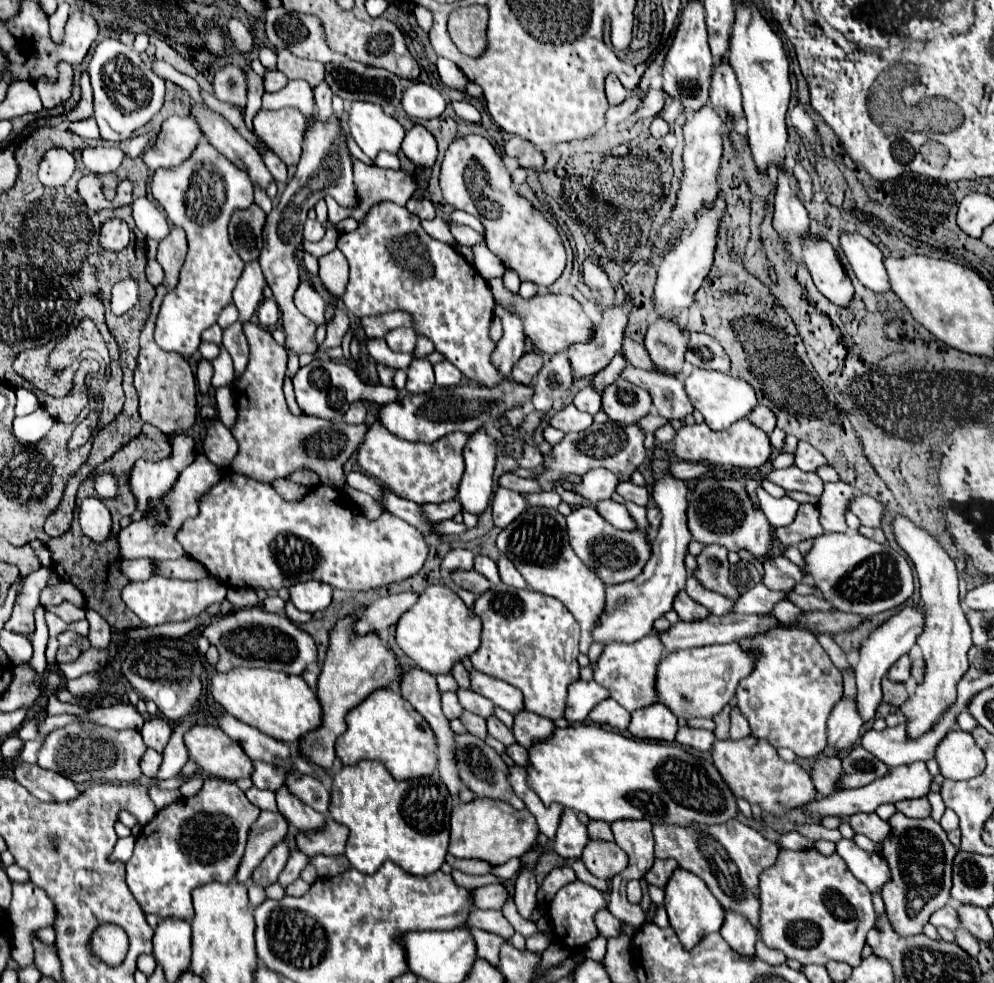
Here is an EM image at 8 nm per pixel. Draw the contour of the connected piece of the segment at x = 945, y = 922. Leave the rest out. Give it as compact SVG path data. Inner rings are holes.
M944 906L942 910L936 910L932 916L930 916L930 922L934 926L946 926L950 930L956 930L960 926L960 920L956 918L956 910L952 906Z

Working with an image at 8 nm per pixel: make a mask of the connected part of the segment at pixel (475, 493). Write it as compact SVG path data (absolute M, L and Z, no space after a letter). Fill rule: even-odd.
M484 428L474 432L464 448L466 470L462 482L458 486L458 502L462 512L470 512L482 516L490 504L492 486L494 486L494 462L496 462L496 446L490 436L486 436Z

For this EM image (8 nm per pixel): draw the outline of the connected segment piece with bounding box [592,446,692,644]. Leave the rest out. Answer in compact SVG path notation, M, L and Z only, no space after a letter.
M654 448L654 460L652 460L652 498L660 508L662 524L660 530L652 542L652 556L648 564L644 566L642 574L636 576L630 582L606 586L606 604L604 612L598 618L596 628L592 630L594 642L610 644L610 642L636 642L652 632L654 620L664 616L668 610L672 610L672 600L676 592L680 592L686 584L686 568L684 568L684 554L688 552L688 542L692 540L692 534L686 526L686 508L688 508L688 486L684 480L670 474L670 462L664 448Z

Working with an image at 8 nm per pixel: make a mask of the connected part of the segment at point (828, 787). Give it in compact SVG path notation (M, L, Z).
M826 756L826 758L816 758L812 768L810 768L812 782L820 794L830 794L832 792L832 780L840 776L840 758Z

